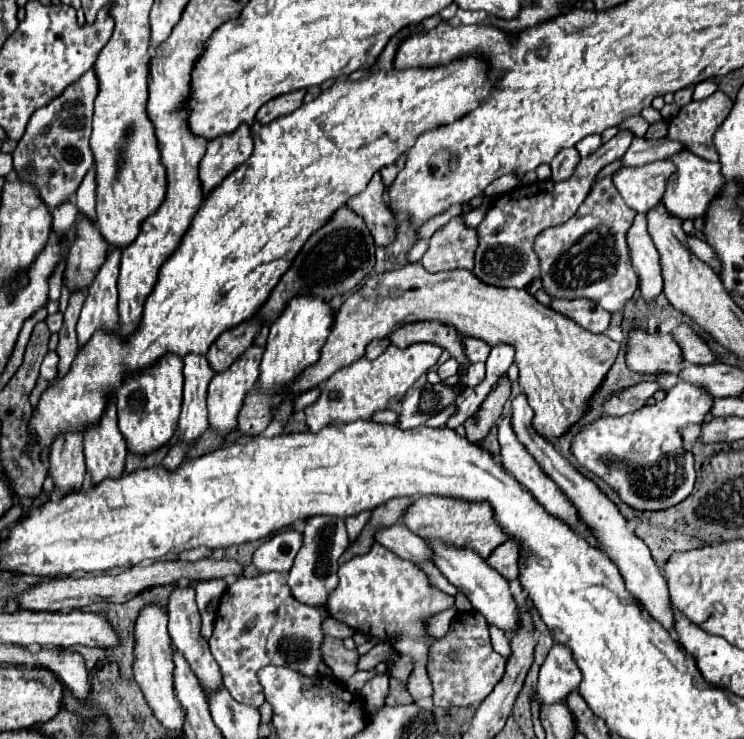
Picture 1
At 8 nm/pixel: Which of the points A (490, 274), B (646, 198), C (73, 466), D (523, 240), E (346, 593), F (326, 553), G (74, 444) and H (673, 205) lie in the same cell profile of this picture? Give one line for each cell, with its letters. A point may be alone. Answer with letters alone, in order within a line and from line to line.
A D
B
C G
E
F
H

